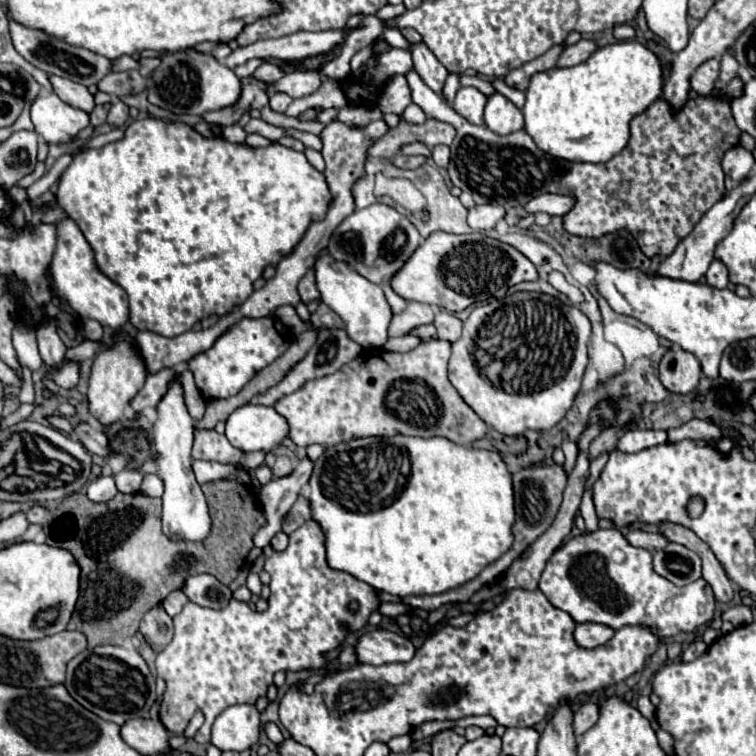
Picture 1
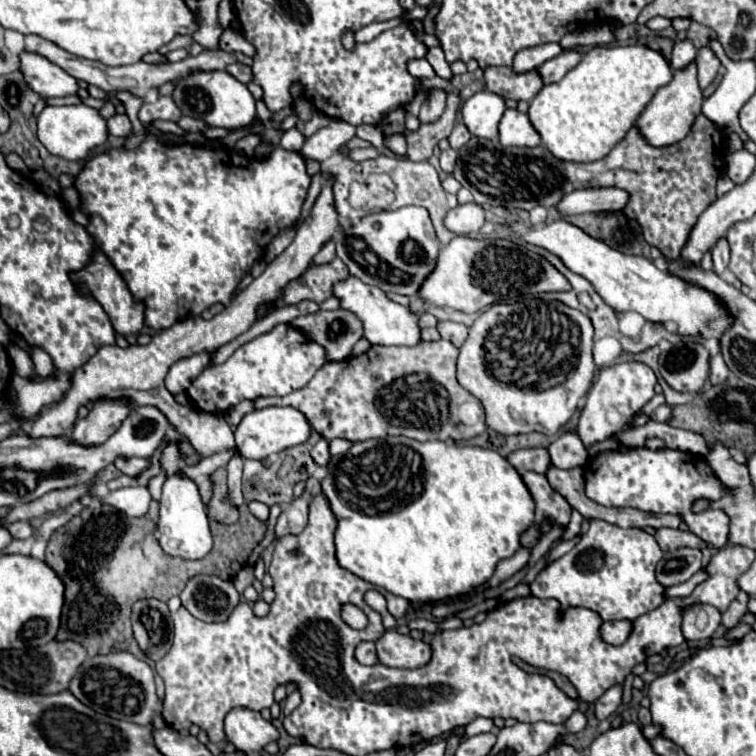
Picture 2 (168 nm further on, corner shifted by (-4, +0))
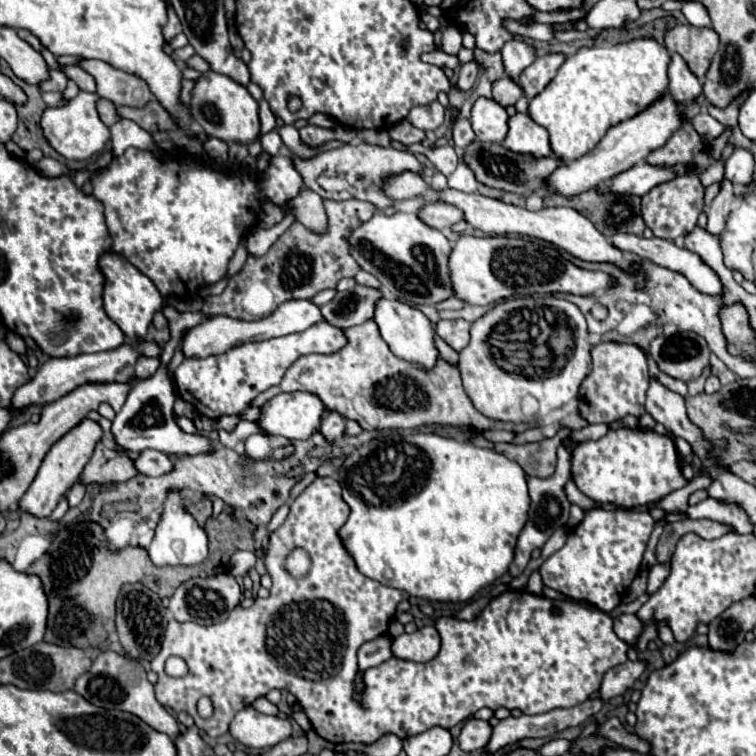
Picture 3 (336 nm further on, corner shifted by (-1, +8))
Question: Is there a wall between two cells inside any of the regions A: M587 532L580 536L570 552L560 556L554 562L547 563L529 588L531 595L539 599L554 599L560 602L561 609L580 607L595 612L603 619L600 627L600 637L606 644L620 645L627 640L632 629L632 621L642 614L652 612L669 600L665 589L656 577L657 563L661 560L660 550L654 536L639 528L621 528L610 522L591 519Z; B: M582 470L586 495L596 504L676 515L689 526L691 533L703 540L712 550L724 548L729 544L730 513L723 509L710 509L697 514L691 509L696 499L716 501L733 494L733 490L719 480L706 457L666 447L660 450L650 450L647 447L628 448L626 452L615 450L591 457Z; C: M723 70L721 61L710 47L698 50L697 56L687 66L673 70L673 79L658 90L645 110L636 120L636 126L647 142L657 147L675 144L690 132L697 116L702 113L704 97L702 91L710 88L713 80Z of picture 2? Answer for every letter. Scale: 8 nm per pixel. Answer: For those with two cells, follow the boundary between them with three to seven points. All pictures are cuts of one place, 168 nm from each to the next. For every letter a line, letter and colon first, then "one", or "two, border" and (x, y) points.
A: two, border (603, 621), (617, 619), (628, 619), (631, 621)
B: one
C: two, border (695, 59), (697, 84), (701, 91)

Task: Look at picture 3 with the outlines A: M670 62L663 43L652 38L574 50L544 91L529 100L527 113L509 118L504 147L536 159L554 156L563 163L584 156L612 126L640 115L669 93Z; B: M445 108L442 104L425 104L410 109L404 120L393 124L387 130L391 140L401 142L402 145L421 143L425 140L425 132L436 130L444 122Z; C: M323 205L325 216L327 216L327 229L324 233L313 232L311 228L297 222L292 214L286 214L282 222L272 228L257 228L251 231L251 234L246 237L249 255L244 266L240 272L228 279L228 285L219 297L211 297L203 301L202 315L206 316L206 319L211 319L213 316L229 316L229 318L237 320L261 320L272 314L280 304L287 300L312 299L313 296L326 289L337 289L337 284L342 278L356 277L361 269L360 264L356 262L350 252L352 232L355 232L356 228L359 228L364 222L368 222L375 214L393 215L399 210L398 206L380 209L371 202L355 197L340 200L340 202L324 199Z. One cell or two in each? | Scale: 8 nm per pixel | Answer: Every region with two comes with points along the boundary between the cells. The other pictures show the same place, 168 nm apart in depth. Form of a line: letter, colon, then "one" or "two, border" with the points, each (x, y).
A: two, border (527, 112), (547, 132), (554, 155)
B: two, border (404, 119), (414, 125), (424, 133)
C: two, border (295, 221), (280, 234), (262, 255), (249, 254)

